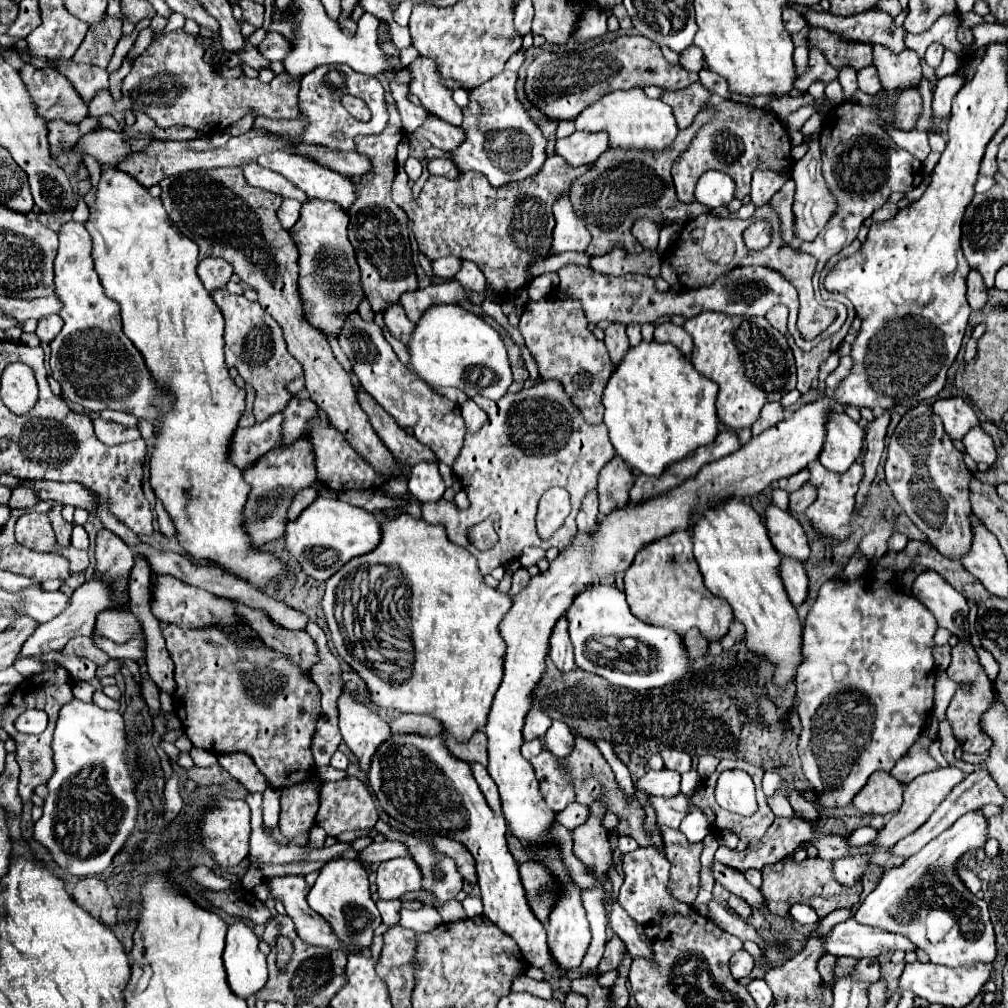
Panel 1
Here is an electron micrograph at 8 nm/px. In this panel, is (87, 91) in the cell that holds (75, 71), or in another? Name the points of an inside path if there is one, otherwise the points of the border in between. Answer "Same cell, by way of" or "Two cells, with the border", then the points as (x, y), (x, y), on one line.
Same cell, by way of (77, 81)

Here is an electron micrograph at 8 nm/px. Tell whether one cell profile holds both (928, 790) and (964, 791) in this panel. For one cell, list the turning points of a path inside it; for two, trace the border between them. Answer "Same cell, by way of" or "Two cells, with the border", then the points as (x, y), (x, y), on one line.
Two cells, with the border (901, 840), (925, 824), (929, 820), (930, 815), (935, 811), (935, 808), (941, 804), (959, 782), (964, 781), (966, 775)

